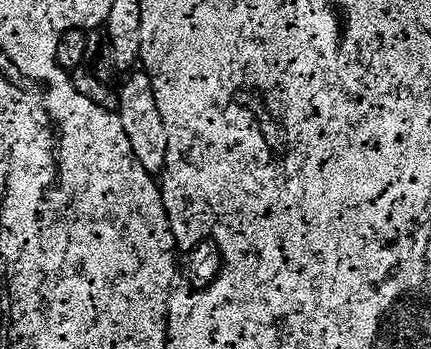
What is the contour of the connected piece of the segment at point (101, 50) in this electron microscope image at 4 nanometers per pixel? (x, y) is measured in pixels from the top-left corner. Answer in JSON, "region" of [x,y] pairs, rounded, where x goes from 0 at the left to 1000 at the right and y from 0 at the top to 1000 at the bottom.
{"region":[[[260,49],[232,54],[209,83],[200,117],[160,117],[153,140],[135,152],[139,181],[158,226],[176,244],[176,255],[227,301],[246,301],[265,335],[290,335],[288,272],[306,229],[334,223],[348,246],[355,223],[343,198],[343,178],[329,155],[329,66],[316,66],[316,158],[306,169],[278,169],[278,146],[269,146],[269,100],[260,100]]]}

